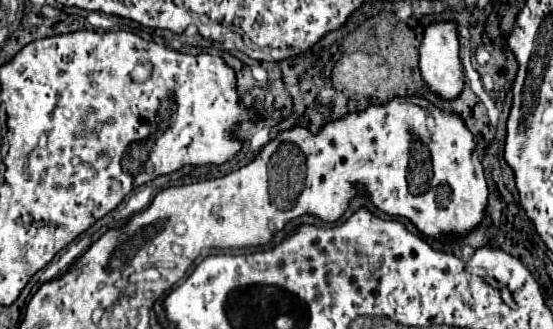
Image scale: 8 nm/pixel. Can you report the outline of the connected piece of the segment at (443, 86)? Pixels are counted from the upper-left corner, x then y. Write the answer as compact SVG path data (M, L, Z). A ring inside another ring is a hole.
M447 21L447 23L435 23L429 25L423 33L423 43L421 43L421 61L419 61L419 69L421 75L425 79L425 83L429 85L429 89L439 95L441 99L457 99L465 87L463 81L463 65L461 65L461 57L459 57L459 41L457 41L457 31L455 31L455 23Z

